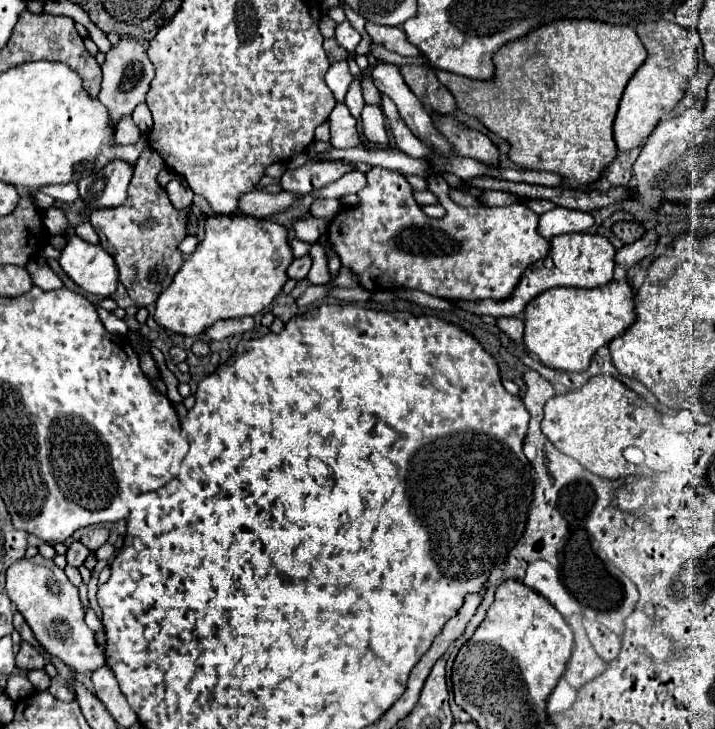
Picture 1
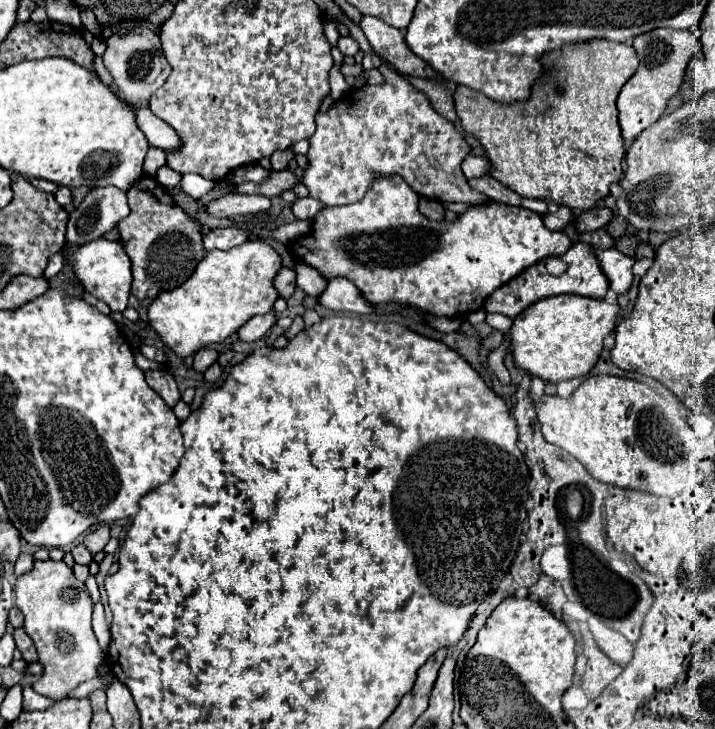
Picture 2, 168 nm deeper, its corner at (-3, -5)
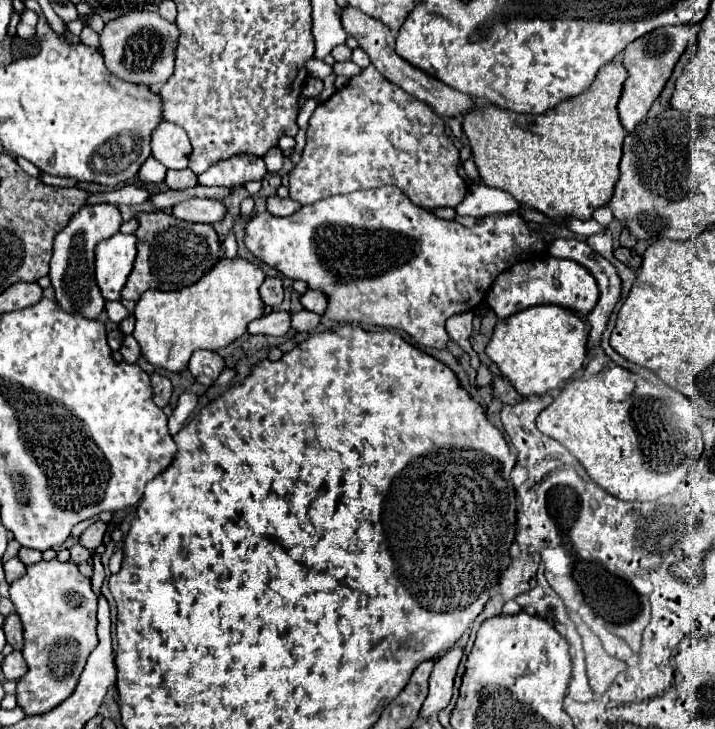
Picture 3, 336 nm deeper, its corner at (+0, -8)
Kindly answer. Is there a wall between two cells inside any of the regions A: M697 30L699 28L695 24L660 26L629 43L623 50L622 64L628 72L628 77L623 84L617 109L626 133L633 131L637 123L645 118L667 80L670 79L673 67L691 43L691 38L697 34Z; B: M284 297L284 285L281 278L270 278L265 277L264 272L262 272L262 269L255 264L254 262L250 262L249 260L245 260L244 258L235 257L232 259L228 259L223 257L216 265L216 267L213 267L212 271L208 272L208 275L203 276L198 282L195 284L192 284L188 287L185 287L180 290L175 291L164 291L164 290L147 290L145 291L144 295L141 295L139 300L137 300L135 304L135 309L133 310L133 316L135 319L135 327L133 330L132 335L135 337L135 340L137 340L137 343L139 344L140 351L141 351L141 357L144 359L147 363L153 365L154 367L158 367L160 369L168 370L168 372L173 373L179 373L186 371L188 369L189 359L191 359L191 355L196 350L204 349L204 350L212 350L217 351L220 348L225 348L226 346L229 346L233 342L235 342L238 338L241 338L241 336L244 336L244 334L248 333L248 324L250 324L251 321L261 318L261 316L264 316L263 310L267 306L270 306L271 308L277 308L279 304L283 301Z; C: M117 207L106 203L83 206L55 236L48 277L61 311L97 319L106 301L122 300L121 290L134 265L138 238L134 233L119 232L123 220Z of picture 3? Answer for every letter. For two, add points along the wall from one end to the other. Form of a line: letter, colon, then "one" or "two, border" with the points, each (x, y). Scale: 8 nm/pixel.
A: one
B: two, border (266, 277), (258, 287), (258, 294), (265, 305)
C: two, border (118, 232), (102, 240), (93, 251), (94, 277), (105, 301)

